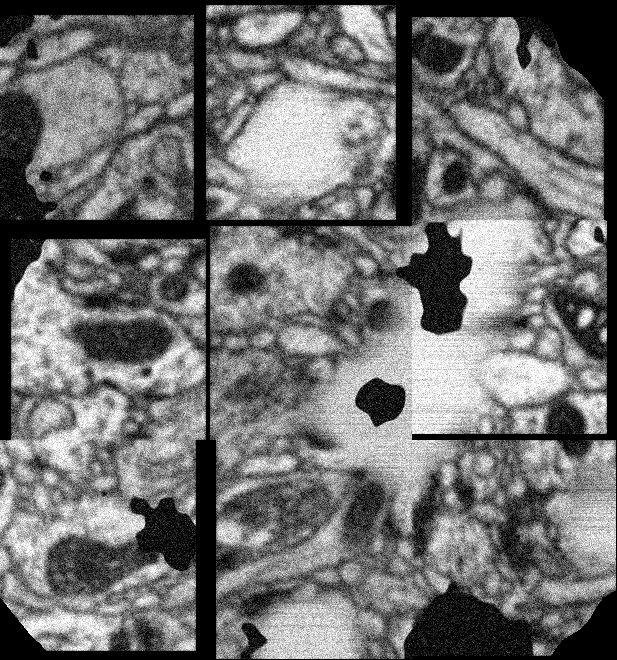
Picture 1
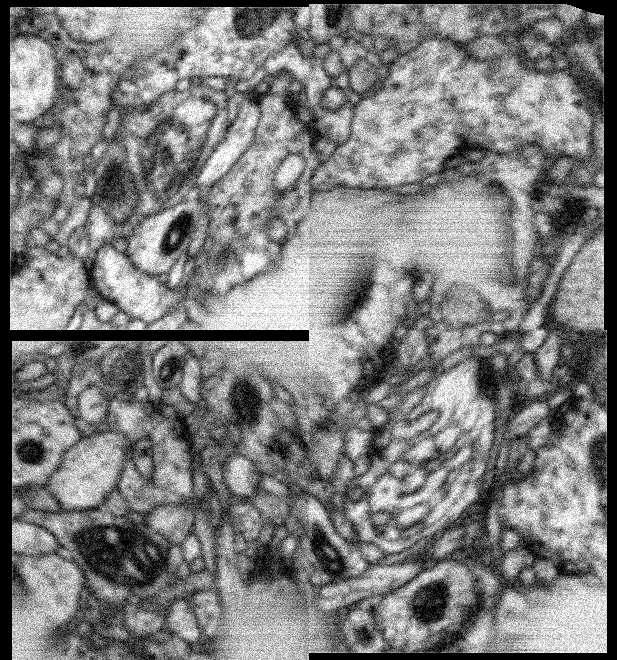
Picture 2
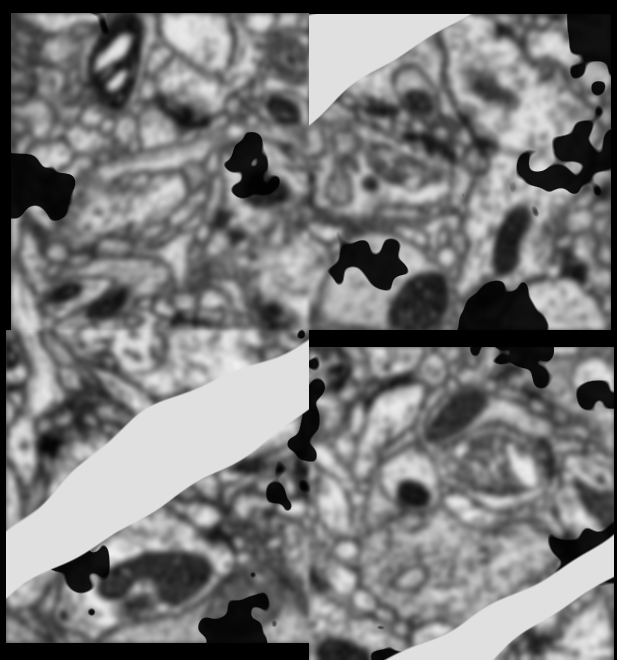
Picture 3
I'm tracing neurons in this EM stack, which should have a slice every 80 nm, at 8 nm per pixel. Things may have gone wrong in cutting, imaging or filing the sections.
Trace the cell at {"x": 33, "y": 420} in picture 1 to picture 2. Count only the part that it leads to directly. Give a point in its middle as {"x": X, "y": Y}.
{"x": 362, "y": 75}

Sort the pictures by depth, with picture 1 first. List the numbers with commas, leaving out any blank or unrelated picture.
1, 3, 2

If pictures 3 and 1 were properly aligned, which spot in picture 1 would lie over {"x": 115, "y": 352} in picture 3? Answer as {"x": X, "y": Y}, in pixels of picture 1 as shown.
{"x": 342, "y": 105}

